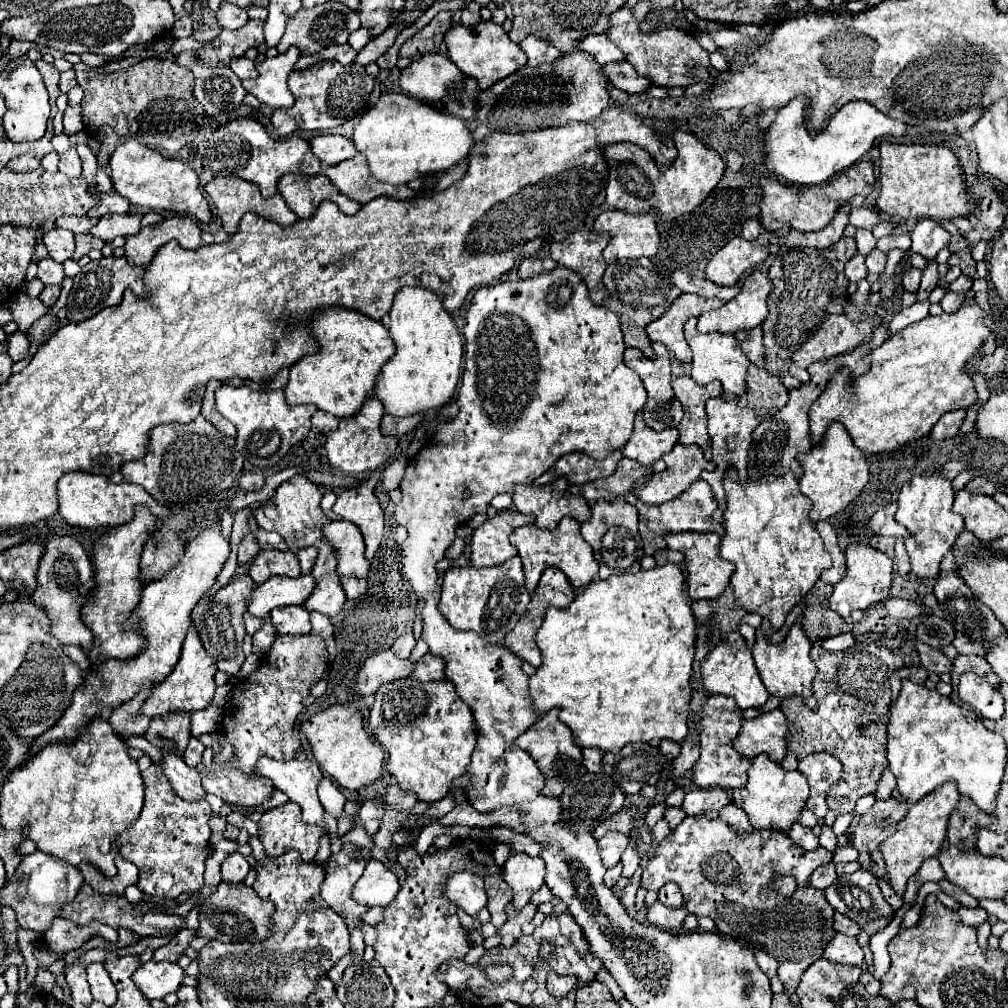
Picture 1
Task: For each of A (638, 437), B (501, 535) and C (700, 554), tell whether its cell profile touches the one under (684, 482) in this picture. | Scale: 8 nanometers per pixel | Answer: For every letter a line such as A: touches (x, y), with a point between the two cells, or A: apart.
A: touches (669, 451)
B: apart
C: apart

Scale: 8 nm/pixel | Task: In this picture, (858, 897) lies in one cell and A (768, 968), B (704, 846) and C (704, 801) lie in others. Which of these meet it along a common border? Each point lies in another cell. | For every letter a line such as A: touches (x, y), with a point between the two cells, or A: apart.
A: apart
B: touches (828, 901)
C: apart

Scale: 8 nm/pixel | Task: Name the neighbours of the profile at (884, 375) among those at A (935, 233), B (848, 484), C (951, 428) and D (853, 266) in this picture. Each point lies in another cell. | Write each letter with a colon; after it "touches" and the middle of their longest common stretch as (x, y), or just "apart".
A: apart
B: touches (848, 434)
C: touches (942, 415)
D: apart

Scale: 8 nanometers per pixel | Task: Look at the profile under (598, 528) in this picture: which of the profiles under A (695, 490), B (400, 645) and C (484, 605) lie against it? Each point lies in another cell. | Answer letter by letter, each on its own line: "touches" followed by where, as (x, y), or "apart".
A: touches (635, 507)
B: apart
C: apart

